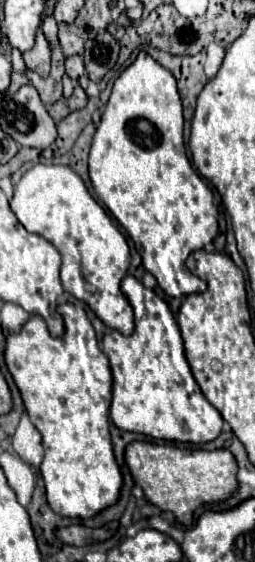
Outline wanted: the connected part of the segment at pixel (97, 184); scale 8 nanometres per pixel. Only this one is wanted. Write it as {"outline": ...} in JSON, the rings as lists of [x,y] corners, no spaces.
{"outline":[[[140,52],[138,58],[134,60],[132,66],[128,66],[114,82],[114,88],[112,88],[112,94],[110,94],[110,100],[102,112],[102,122],[100,126],[96,128],[96,134],[94,134],[94,140],[92,140],[92,148],[90,148],[90,180],[92,180],[92,186],[94,186],[94,192],[96,196],[102,200],[102,204],[110,210],[110,214],[118,220],[118,224],[130,234],[130,238],[134,240],[134,246],[138,250],[138,254],[142,256],[142,264],[144,268],[154,274],[154,278],[158,282],[188,282],[188,288],[190,288],[190,294],[194,292],[200,292],[200,278],[194,276],[194,274],[186,274],[186,258],[188,258],[188,252],[194,252],[194,250],[200,250],[204,248],[208,242],[212,242],[218,234],[218,208],[213,201],[213,193],[208,184],[196,174],[196,170],[192,168],[188,156],[186,156],[186,148],[184,148],[184,136],[182,136],[182,102],[180,102],[180,96],[178,96],[178,90],[176,90],[176,80],[172,78],[172,72],[170,70],[164,70],[164,66],[160,66],[154,58],[148,58],[146,52]]]}

